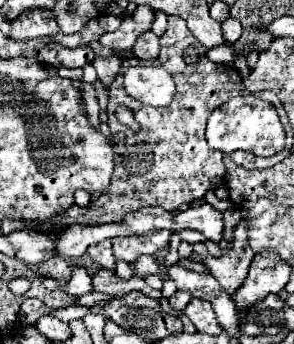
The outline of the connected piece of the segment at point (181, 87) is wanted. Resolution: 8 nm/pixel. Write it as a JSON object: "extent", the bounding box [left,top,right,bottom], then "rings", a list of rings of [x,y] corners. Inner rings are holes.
{"extent":[52,16,252,226],"rings":[[[168,16],[166,34],[160,38],[160,58],[152,62],[170,70],[176,82],[176,96],[168,108],[158,110],[152,106],[138,106],[138,102],[126,94],[122,86],[122,76],[114,80],[114,84],[110,86],[108,102],[108,126],[118,148],[112,182],[98,200],[90,202],[90,206],[72,206],[66,214],[52,218],[54,226],[94,226],[120,222],[128,212],[146,206],[160,206],[168,212],[174,212],[182,204],[192,204],[194,200],[204,198],[204,194],[210,190],[210,182],[224,176],[222,152],[210,148],[204,138],[206,122],[212,110],[228,102],[232,96],[246,96],[252,92],[242,86],[242,76],[236,68],[232,70],[216,66],[206,56],[202,56],[196,66],[186,64],[182,58],[182,50],[192,44],[198,44],[198,40],[190,34],[186,22],[178,16]],[[118,106],[128,106],[132,110],[134,120],[140,124],[138,132],[116,122]],[[124,138],[128,138],[128,142],[124,142]]]}

